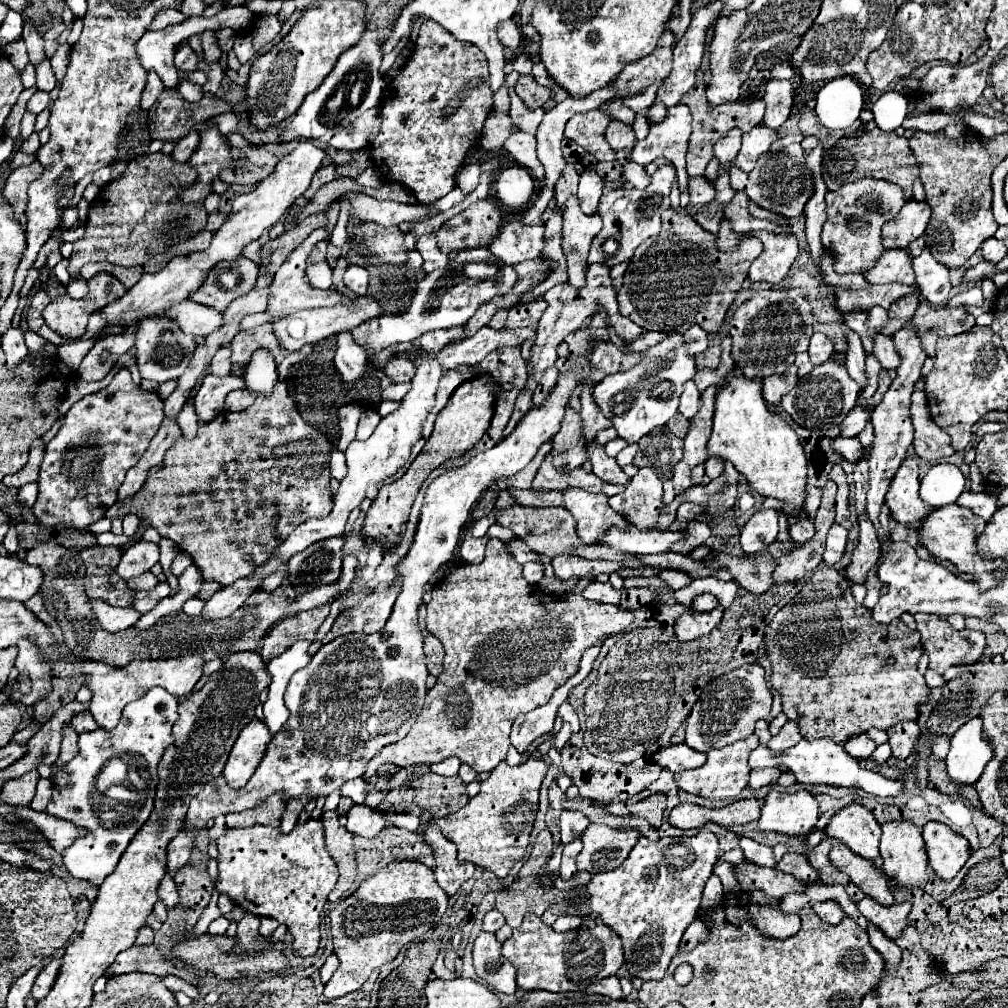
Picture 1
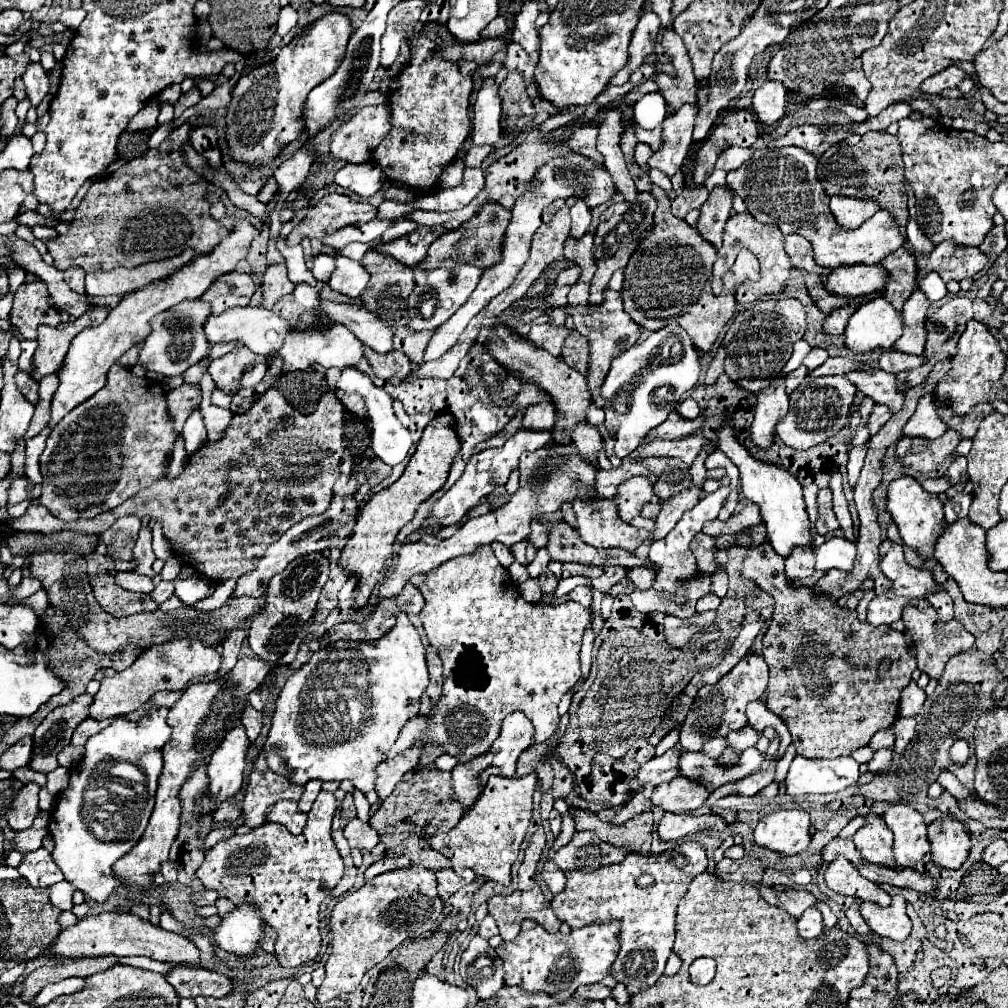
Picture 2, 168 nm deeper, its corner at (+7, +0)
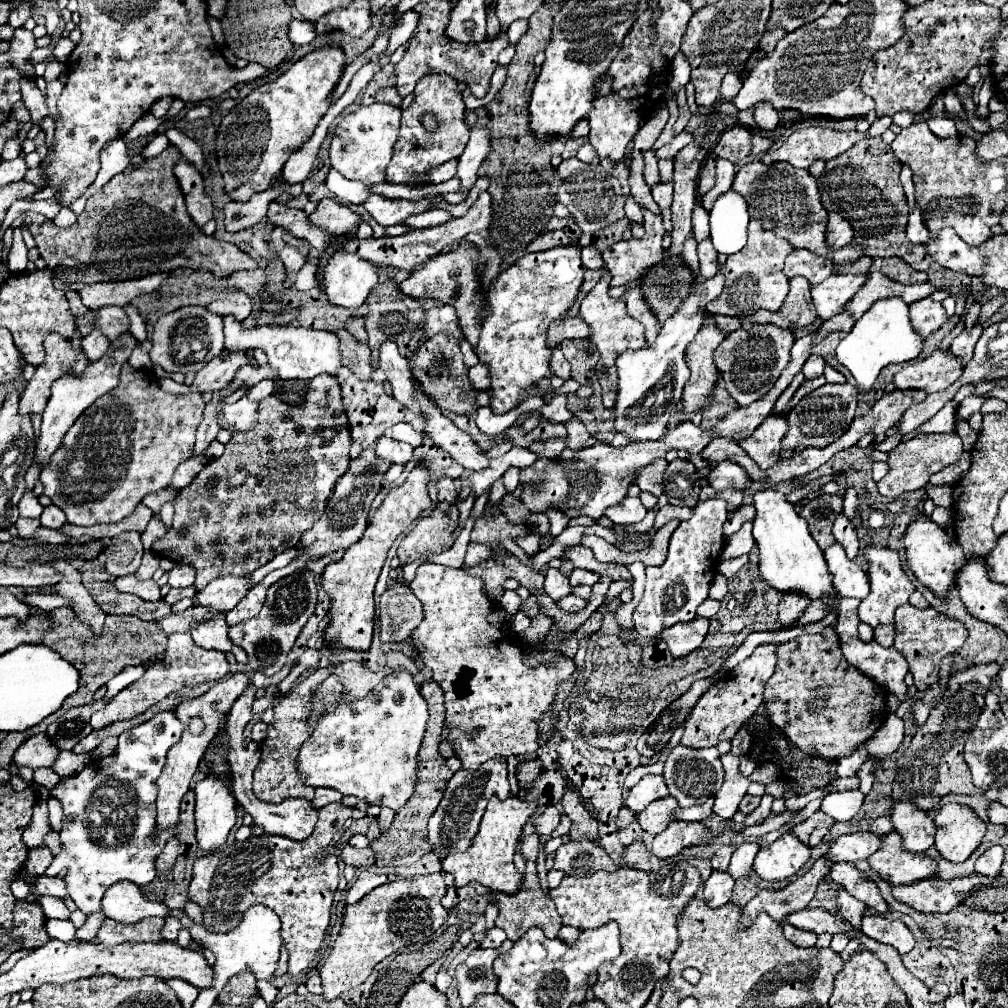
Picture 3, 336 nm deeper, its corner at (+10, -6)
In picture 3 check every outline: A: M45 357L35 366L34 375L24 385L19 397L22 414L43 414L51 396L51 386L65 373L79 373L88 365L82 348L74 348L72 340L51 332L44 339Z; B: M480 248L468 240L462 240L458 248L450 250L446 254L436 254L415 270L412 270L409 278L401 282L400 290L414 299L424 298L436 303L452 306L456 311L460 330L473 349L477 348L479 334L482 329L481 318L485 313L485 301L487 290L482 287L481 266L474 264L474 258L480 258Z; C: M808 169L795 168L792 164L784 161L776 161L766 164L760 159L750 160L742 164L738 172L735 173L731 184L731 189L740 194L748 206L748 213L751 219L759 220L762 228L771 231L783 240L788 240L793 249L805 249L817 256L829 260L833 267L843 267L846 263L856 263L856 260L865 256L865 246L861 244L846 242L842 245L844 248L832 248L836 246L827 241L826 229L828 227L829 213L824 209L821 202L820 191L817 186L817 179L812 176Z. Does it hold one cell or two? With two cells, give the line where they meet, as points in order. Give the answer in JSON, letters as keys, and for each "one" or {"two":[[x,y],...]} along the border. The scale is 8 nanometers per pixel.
{"A":"one","B":"one","C":"one"}

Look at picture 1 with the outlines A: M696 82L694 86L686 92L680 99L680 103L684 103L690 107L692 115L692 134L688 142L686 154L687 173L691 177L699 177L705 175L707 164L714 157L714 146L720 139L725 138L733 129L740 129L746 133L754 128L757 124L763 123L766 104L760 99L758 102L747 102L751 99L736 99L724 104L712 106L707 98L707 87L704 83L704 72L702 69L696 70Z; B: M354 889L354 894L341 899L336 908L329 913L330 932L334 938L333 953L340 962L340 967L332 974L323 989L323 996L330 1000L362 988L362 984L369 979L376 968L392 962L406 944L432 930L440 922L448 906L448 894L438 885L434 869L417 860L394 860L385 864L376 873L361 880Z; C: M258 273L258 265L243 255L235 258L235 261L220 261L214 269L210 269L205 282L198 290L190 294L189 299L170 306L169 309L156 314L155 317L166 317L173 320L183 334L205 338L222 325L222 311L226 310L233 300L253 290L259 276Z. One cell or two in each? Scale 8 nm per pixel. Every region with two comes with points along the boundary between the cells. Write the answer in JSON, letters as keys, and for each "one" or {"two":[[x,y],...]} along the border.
{"A":"one","B":"one","C":{"two":[[189,299],[191,298],[197,303],[213,307],[221,313]]}}

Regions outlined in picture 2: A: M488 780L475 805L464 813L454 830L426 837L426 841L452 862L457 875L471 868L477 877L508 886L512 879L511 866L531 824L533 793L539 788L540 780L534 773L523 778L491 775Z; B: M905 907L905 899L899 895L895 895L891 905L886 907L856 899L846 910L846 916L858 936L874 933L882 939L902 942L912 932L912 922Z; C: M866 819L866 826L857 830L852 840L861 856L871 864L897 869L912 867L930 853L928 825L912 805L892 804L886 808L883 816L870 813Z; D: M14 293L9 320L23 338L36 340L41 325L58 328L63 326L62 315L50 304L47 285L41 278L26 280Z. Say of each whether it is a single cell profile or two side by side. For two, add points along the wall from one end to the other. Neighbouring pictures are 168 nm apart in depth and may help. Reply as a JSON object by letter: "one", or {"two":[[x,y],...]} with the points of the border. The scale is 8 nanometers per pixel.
{"A":"one","B":{"two":[[860,901],[858,908],[860,915],[872,932]]},"C":{"two":[[882,816],[882,820],[893,835],[893,859],[899,867]]},"D":"one"}

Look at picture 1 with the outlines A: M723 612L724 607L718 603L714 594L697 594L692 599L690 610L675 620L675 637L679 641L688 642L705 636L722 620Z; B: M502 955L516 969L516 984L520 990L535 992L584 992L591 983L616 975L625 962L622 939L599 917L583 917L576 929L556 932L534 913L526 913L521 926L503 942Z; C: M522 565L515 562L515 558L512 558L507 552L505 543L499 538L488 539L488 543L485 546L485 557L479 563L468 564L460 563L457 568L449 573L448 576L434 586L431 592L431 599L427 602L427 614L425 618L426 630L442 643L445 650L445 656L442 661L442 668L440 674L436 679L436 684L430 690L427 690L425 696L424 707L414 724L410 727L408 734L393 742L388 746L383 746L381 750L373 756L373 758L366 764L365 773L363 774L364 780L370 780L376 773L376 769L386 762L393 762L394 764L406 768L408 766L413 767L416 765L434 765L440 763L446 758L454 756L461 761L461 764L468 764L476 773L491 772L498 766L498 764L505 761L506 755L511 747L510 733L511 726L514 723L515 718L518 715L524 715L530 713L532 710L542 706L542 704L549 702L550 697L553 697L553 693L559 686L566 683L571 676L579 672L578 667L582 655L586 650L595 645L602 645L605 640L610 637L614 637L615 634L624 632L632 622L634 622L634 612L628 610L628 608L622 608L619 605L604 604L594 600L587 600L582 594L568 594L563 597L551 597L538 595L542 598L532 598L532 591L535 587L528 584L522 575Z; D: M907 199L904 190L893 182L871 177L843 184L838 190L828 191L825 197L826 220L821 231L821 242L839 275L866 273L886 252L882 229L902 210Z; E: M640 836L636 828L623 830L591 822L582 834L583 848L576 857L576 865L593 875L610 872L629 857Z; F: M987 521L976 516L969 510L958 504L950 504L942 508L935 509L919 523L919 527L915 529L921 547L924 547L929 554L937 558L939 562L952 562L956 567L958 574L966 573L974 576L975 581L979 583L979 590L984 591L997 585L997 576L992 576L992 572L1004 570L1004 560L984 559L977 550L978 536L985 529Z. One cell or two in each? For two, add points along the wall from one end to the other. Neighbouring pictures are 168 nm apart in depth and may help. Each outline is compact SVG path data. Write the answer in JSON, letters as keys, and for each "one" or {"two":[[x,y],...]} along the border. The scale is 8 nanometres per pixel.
{"A":{"two":[[718,604],[705,611],[690,609]]},"B":"one","C":"one","D":"one","E":"one","F":"one"}

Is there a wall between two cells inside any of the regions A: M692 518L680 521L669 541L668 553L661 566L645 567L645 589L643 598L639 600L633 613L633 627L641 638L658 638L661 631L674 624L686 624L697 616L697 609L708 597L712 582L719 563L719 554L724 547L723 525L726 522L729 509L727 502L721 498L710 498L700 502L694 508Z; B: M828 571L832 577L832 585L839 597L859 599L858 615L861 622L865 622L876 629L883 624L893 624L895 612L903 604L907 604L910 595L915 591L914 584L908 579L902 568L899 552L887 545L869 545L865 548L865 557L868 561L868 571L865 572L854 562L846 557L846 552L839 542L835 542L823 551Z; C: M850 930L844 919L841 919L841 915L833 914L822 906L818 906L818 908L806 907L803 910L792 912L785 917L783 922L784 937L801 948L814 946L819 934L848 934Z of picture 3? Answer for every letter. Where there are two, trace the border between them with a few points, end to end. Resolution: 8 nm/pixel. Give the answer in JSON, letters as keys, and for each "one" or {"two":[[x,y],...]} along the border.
{"A":"one","B":{"two":[[867,572],[866,575],[870,582],[870,589],[861,601]]},"C":{"two":[[784,922],[795,927],[814,931],[817,934]]}}

